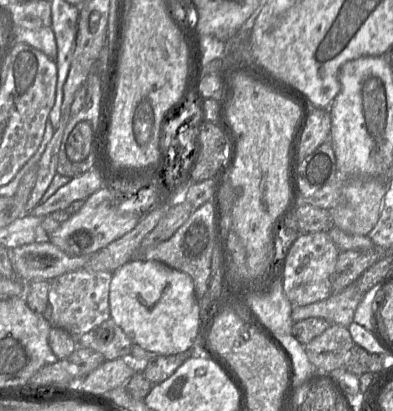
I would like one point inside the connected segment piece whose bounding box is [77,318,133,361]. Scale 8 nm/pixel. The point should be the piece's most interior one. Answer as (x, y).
(108, 338)

